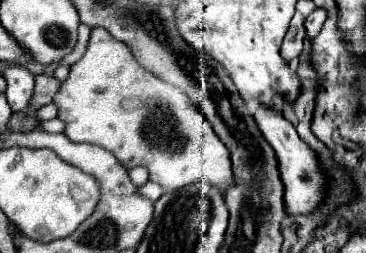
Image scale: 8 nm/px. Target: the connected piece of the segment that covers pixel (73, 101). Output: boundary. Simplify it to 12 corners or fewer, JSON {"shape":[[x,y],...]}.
{"shape":[[100,27],[56,93],[68,139],[166,189],[234,183],[180,89]]}

